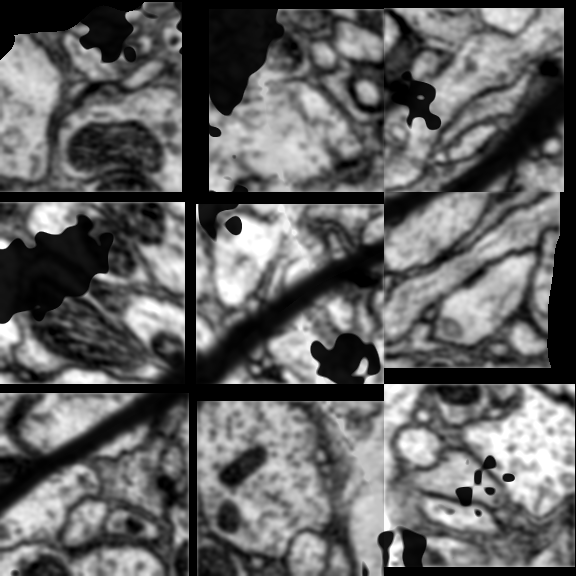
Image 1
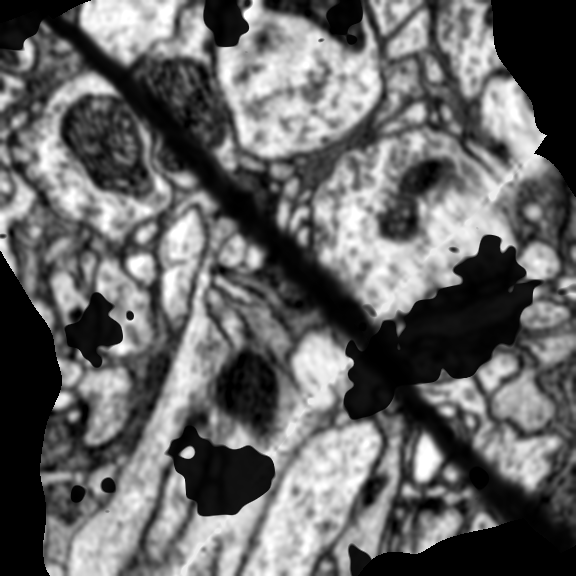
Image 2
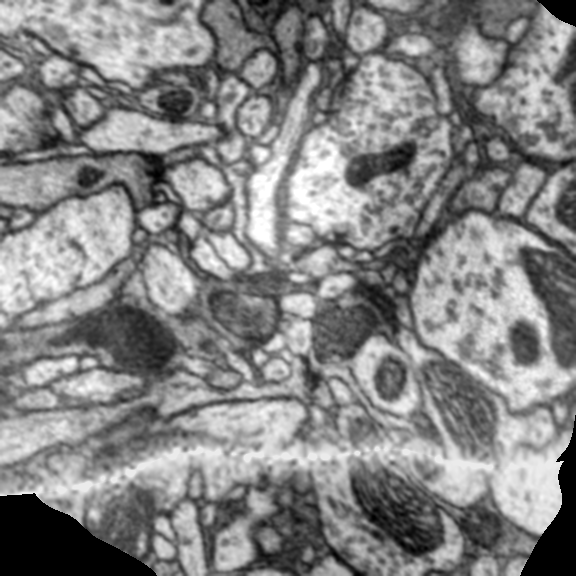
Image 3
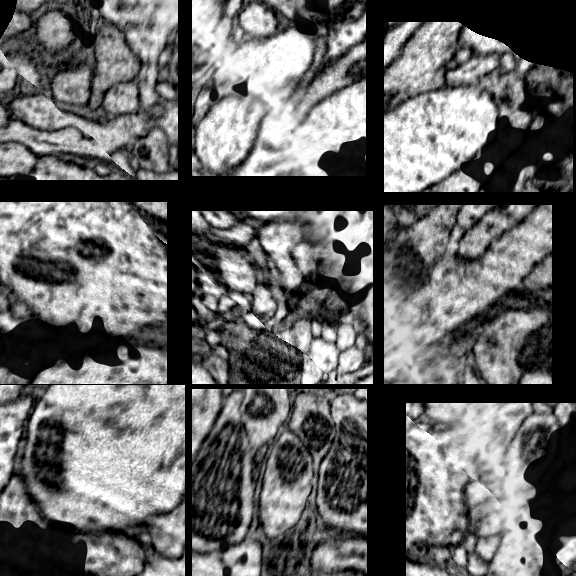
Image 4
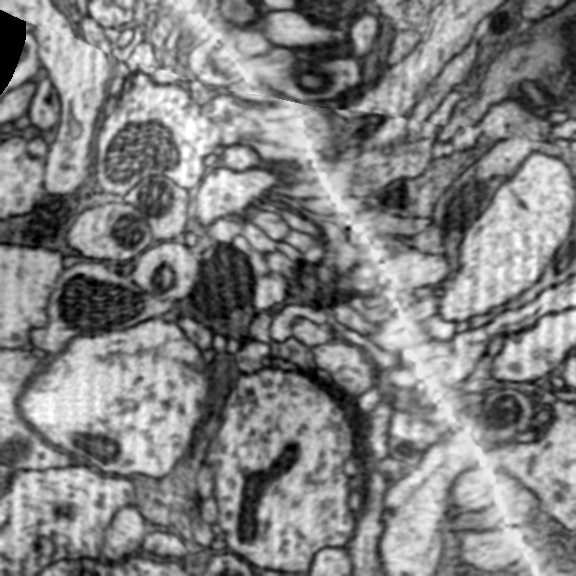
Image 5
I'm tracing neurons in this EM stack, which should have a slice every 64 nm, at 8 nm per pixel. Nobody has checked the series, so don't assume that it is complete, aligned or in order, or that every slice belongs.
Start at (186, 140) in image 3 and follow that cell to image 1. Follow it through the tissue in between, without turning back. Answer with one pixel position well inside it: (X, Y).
(476, 311)

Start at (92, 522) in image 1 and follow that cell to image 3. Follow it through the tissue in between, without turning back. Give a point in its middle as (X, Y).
(516, 196)

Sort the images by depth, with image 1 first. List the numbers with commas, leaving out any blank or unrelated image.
1, 5, 4, 2, 3

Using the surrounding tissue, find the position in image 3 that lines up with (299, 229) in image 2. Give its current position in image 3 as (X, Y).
(349, 251)

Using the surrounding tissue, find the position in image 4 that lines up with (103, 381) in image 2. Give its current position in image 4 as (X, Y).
(504, 376)

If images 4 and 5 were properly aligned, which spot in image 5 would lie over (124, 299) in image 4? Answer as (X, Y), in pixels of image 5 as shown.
(248, 416)

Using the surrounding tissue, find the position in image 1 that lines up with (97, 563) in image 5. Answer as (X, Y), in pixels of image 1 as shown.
(57, 544)

